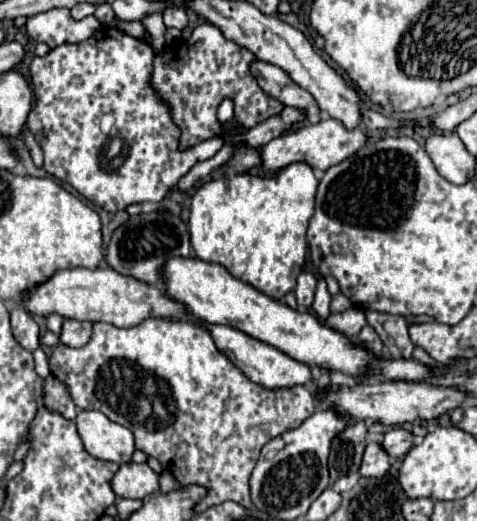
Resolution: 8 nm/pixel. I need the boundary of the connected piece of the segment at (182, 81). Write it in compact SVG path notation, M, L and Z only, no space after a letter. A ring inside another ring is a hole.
M201 23L193 29L193 35L187 41L181 41L179 45L167 47L163 53L157 53L153 59L153 71L151 71L151 87L157 91L163 103L169 105L173 123L181 129L179 149L191 149L205 139L217 137L221 133L229 133L233 129L251 129L257 123L269 119L271 115L279 115L283 111L283 103L269 97L269 107L261 109L261 105L255 105L255 99L259 95L263 97L263 91L259 89L255 77L249 73L251 63L255 63L257 57L241 49L235 41L225 39L221 29L213 23ZM239 77L241 91L249 91L249 103L245 107L235 109L235 119L231 123L221 123L217 119L217 107L221 101L237 99L235 91L235 79Z

